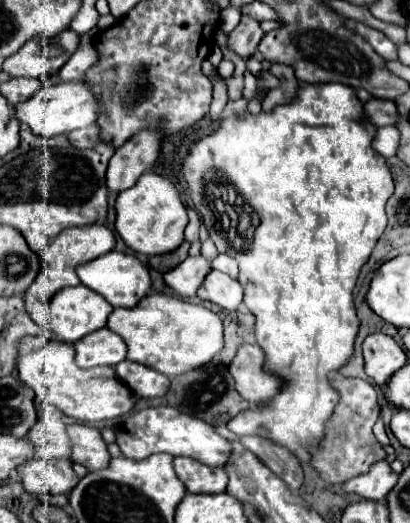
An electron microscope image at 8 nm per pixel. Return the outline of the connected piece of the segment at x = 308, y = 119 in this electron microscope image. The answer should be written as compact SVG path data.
M300 85L300 93L296 95L296 101L288 103L288 105L278 105L272 113L260 113L258 117L250 115L248 111L244 115L232 115L228 119L222 119L220 125L216 127L216 131L212 131L210 135L206 135L204 139L198 139L196 145L190 149L190 155L186 157L184 161L184 167L182 167L182 173L186 177L186 183L188 183L188 189L190 189L190 199L192 203L196 205L196 209L200 211L200 215L204 219L208 219L208 203L204 199L204 193L206 193L206 187L208 183L212 181L226 181L228 185L236 187L236 191L244 197L244 201L258 213L260 217L260 225L256 227L254 231L254 237L252 237L252 243L248 247L248 253L246 251L236 251L232 249L216 229L210 229L210 235L212 235L212 241L216 243L218 251L220 253L228 253L232 255L238 265L240 265L240 275L238 275L238 281L244 285L244 305L248 307L248 311L256 317L256 343L260 345L260 349L264 351L266 355L266 361L264 361L264 369L270 373L270 375L278 375L282 379L282 387L278 391L276 397L272 397L270 401L266 401L264 405L256 405L254 409L246 409L242 413L238 413L230 423L228 423L228 429L236 435L262 435L274 443L280 443L282 447L286 447L292 455L298 455L298 451L308 451L312 447L318 447L322 437L324 437L324 423L332 417L334 413L334 407L340 399L338 391L330 385L330 375L336 373L338 369L342 369L348 359L352 357L354 353L354 339L356 339L356 333L358 333L358 327L360 327L360 321L356 317L356 309L354 309L354 303L352 303L352 291L356 287L356 279L360 275L360 269L362 265L368 261L376 241L380 239L380 235L384 233L386 229L386 211L384 211L384 205L388 201L388 197L394 193L394 183L392 183L392 175L390 175L390 169L384 161L382 155L374 153L372 149L372 139L376 135L376 129L372 129L372 125L368 125L368 121L364 121L364 111L362 111L362 103L358 101L358 97L354 95L354 89L348 89L348 85Z

